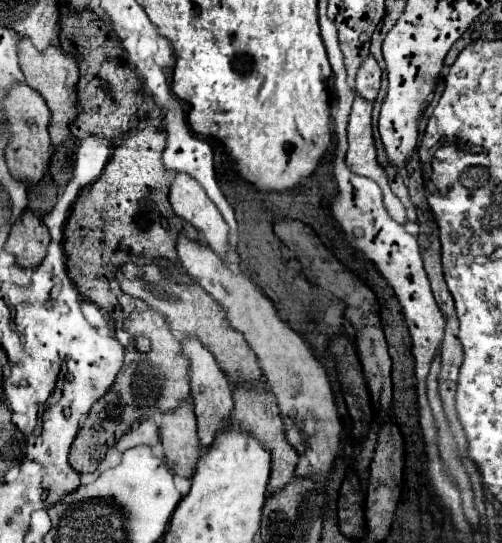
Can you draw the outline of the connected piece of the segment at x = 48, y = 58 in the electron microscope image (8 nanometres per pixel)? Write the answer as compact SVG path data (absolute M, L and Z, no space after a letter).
M18 38L18 62L20 62L20 70L24 74L24 80L28 86L36 88L42 98L46 100L48 108L50 108L50 138L54 144L60 144L68 134L68 126L70 122L76 118L76 82L78 82L78 64L76 60L66 54L60 46L48 46L46 50L36 50L36 46L32 46L32 42L28 42L28 38Z

